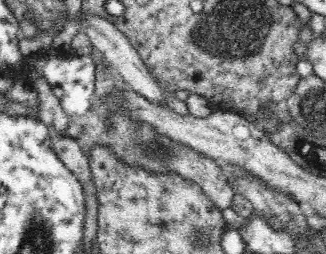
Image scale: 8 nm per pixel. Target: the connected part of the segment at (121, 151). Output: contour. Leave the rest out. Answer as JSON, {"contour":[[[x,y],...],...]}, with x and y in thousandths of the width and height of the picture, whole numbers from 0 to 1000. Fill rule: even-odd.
{"contour":[[[285,189],[273,213],[288,236],[294,280],[291,378],[270,437],[267,457],[248,484],[255,516],[233,539],[242,587],[273,638],[279,594],[291,579],[325,579],[387,657],[436,657],[445,673],[482,681],[534,681],[552,689],[574,713],[601,720],[629,776],[672,831],[696,823],[712,803],[721,752],[699,720],[699,701],[678,665],[678,642],[653,622],[635,618],[617,598],[604,598],[567,563],[534,555],[497,531],[482,504],[451,488],[445,472],[408,465],[380,382],[380,319],[365,323],[365,303],[353,303],[344,260],[334,256],[313,213]]]}

